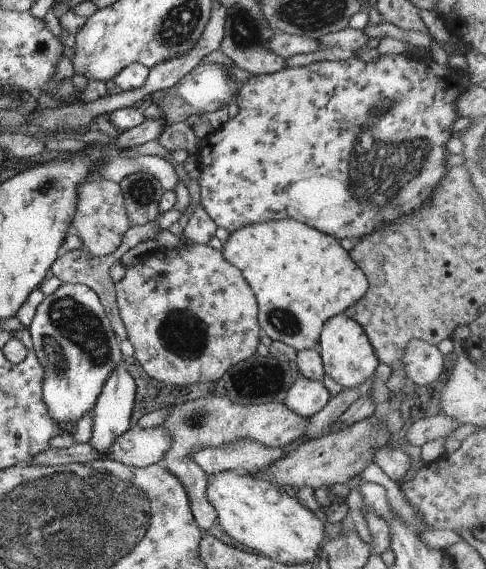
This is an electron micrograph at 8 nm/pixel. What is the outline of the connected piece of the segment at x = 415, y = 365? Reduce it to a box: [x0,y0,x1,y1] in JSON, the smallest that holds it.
[400,339,444,386]

